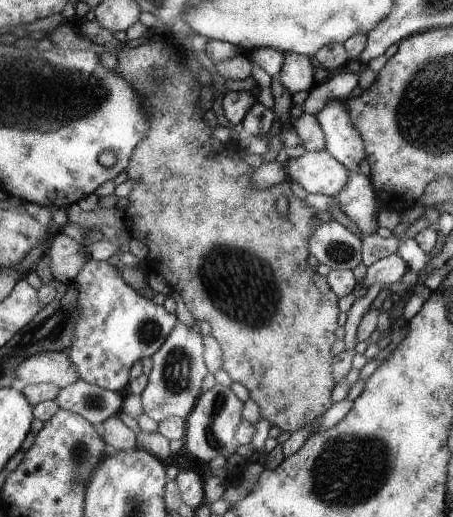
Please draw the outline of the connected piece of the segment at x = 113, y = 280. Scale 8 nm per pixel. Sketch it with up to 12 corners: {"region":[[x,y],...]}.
{"region":[[108,261],[70,282],[79,380],[123,391],[175,327]]}

